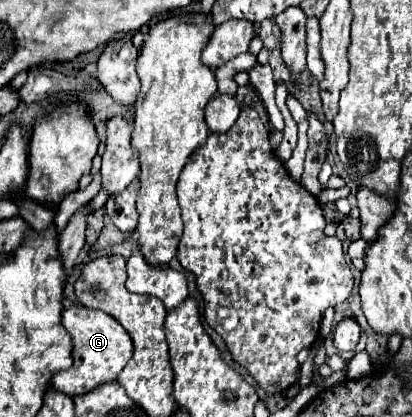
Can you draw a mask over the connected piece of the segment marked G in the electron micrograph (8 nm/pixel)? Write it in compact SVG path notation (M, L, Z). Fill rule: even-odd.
M70 306L62 312L62 324L72 336L74 364L64 372L54 374L52 386L72 398L78 394L86 394L104 382L116 380L120 370L132 358L134 352L132 338L128 336L128 332L122 328L120 322L116 322L110 314L102 310L92 310L86 306Z

